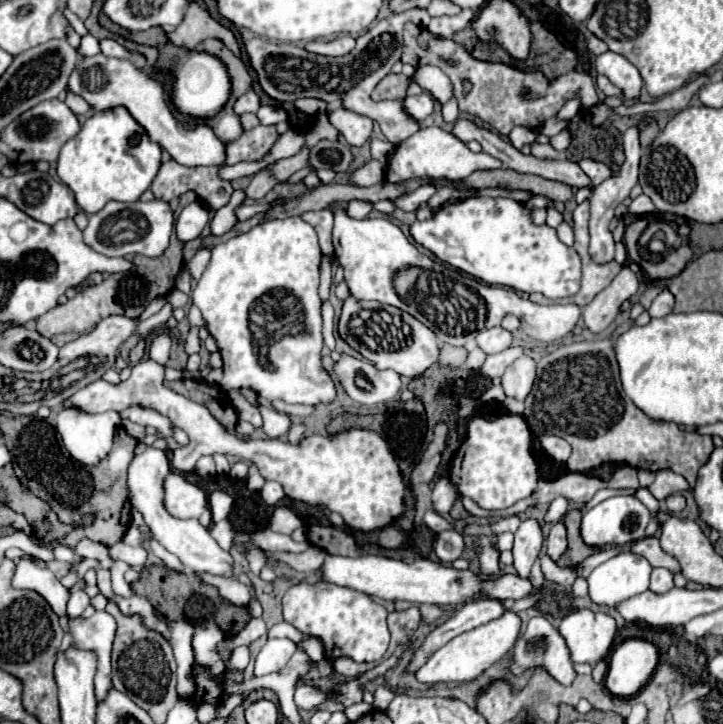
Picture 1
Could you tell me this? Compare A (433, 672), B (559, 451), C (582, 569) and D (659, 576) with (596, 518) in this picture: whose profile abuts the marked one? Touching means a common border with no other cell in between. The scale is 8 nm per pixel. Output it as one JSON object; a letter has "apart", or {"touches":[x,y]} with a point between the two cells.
{"A":"apart","B":"apart","C":{"touches":[613,545]},"D":"apart"}

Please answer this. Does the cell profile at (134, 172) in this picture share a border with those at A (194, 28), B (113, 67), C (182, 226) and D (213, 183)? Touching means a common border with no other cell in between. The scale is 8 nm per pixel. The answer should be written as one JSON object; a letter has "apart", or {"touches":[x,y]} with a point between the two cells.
{"A":"apart","B":{"touches":[137,122]},"C":"apart","D":{"touches":[156,174]}}

